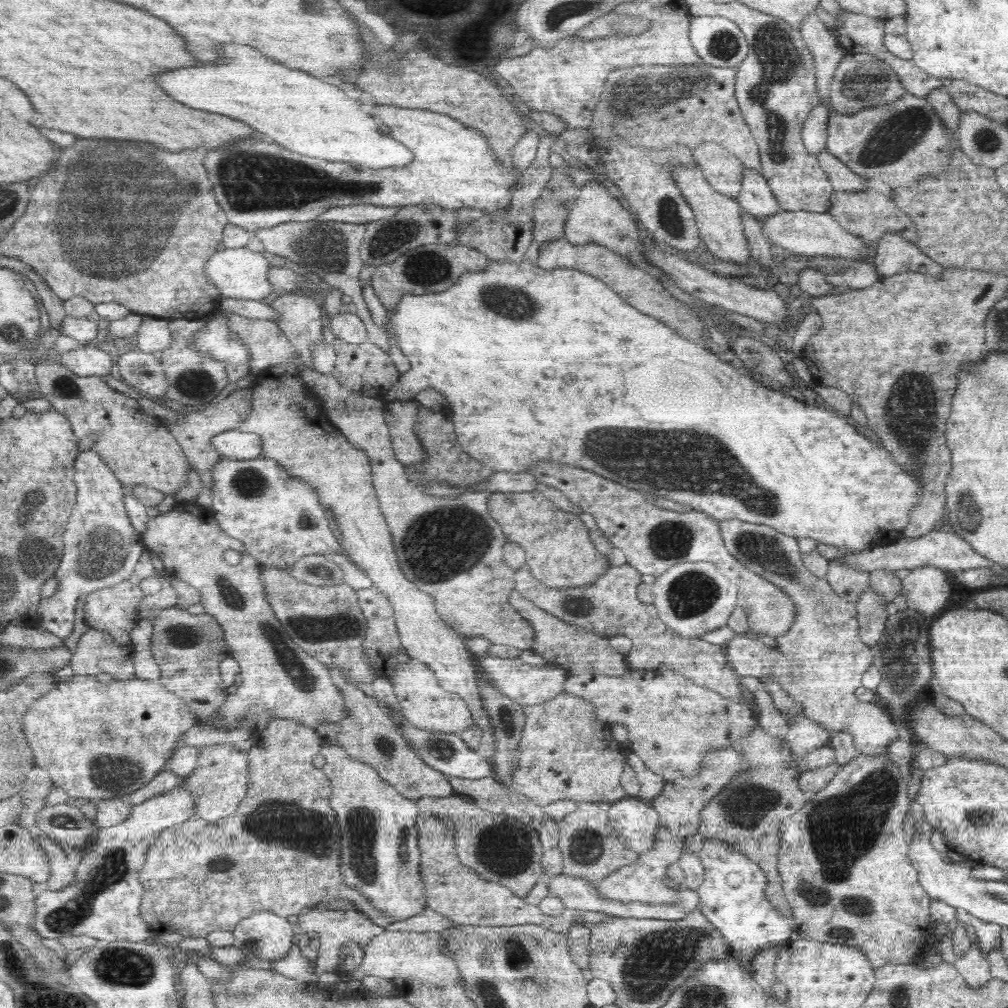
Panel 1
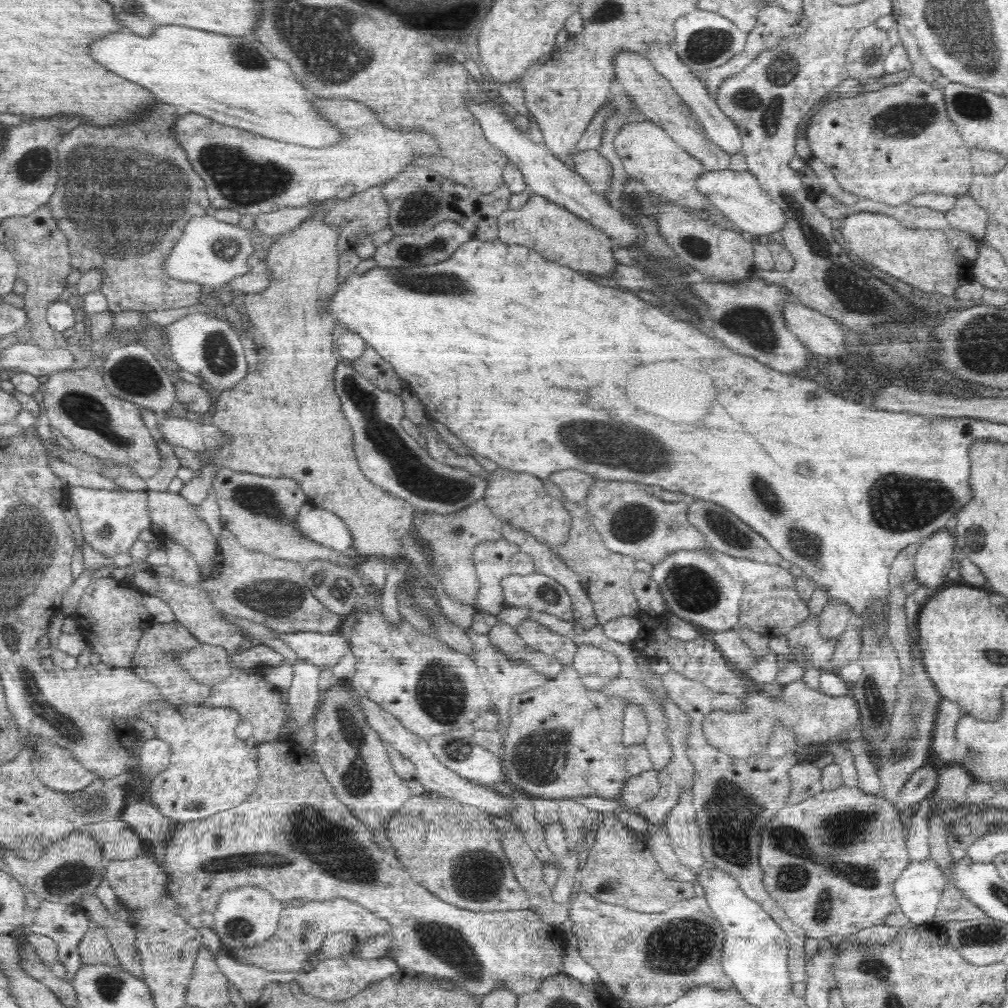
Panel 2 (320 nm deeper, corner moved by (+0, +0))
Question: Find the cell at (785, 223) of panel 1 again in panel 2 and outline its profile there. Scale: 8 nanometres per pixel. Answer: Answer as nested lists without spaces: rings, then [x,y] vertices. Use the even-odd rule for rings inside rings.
[[[707,170],[695,180],[696,189],[728,217],[733,227],[756,235],[769,235],[780,232],[785,225],[784,211],[778,207],[770,196],[762,190],[756,175],[748,170],[734,172],[732,170]]]

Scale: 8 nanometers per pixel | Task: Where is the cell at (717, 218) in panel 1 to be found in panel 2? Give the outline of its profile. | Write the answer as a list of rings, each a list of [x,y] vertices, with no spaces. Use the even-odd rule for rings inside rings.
[[[644,120],[634,124],[626,124],[620,128],[618,136],[614,138],[614,151],[622,160],[628,176],[640,179],[651,194],[659,199],[672,202],[684,209],[712,209],[712,203],[697,189],[697,176],[707,170],[687,150],[682,149],[668,134],[652,121]]]

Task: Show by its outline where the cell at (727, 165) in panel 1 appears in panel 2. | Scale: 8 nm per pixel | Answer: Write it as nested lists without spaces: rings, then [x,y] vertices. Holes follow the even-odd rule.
[[[620,51],[613,56],[615,79],[622,84],[622,90],[632,99],[634,108],[645,114],[646,120],[660,126],[682,149],[696,158],[706,170],[727,170],[731,155],[711,142],[682,97],[673,89],[670,81],[660,74],[642,53]]]

